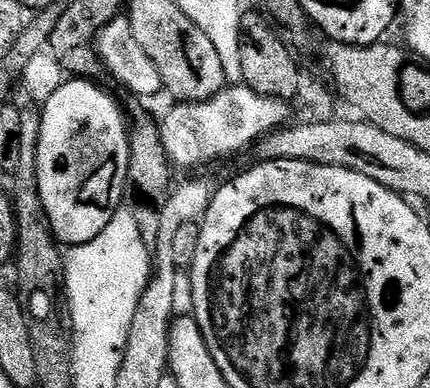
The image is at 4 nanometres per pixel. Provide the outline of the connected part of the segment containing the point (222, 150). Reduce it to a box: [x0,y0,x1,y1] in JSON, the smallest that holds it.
[159,86,289,169]

